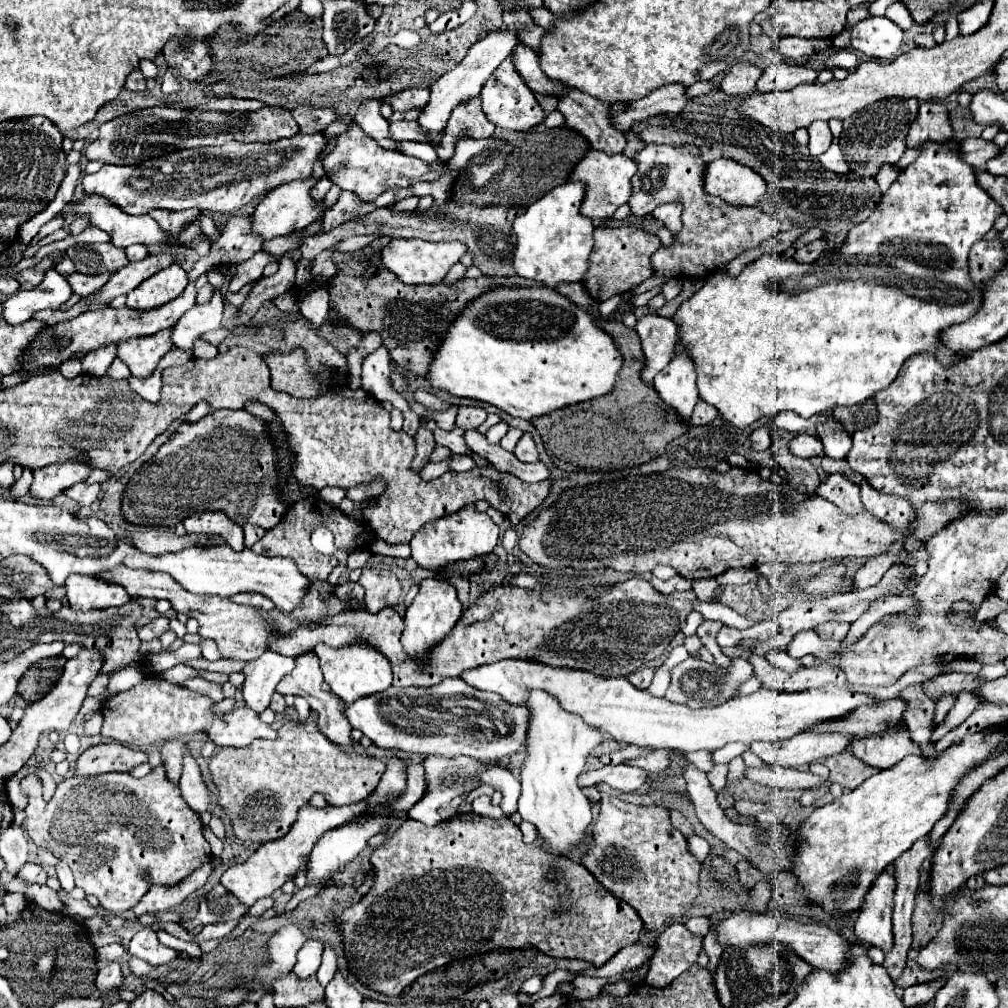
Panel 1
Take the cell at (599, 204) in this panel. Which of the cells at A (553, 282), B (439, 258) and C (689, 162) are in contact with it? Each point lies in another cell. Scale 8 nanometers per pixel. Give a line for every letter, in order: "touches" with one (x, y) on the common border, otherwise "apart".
A: touches (582, 200)
B: apart
C: touches (631, 180)

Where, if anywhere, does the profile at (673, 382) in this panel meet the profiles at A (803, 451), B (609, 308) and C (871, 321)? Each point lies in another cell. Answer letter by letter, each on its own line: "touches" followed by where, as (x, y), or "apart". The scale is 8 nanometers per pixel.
A: apart
B: apart
C: touches (694, 368)

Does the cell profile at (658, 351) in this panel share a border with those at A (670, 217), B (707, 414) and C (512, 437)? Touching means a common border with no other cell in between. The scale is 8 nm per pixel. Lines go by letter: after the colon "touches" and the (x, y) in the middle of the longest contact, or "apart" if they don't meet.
A: apart
B: apart
C: apart

